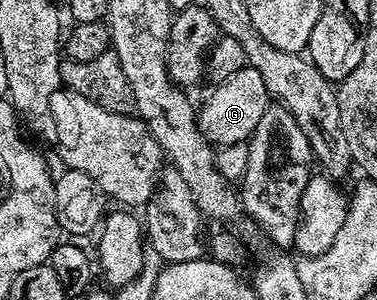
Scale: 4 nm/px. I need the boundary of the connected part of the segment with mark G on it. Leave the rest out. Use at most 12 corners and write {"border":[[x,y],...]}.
{"border":[[238,69],[199,104],[217,148],[247,143],[270,96],[258,69]]}

